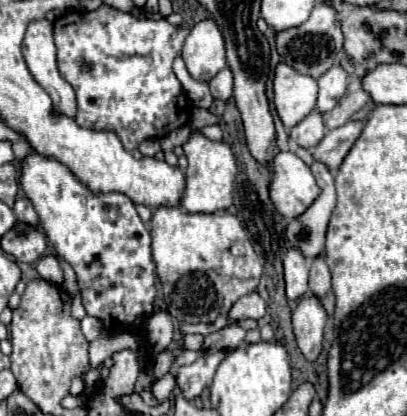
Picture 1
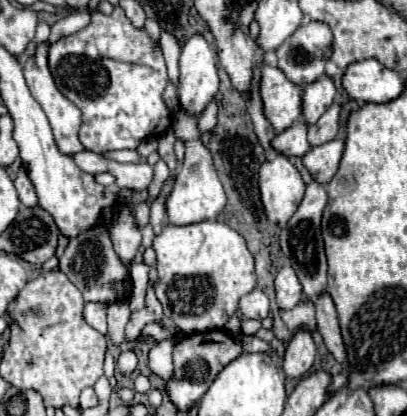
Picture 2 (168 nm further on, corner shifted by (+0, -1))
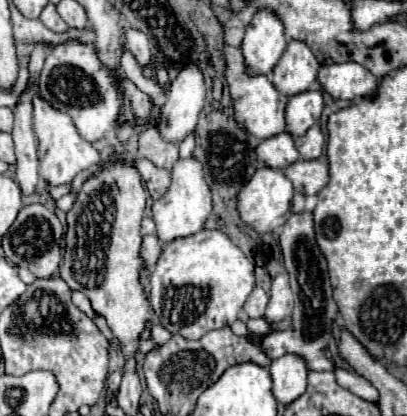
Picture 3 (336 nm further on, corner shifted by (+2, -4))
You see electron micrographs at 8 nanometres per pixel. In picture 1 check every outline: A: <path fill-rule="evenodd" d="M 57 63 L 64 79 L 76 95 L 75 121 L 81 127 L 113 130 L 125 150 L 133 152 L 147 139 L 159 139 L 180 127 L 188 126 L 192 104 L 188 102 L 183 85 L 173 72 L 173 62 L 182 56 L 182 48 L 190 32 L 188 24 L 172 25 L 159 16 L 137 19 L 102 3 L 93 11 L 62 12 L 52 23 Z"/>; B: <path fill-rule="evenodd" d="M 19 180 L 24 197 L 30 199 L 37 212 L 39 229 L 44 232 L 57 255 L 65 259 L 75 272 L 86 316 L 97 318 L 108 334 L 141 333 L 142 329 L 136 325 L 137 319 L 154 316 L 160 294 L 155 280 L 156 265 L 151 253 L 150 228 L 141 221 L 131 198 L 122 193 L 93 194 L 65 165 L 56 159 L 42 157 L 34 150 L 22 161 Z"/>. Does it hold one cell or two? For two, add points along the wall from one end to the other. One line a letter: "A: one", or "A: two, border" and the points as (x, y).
A: one
B: one

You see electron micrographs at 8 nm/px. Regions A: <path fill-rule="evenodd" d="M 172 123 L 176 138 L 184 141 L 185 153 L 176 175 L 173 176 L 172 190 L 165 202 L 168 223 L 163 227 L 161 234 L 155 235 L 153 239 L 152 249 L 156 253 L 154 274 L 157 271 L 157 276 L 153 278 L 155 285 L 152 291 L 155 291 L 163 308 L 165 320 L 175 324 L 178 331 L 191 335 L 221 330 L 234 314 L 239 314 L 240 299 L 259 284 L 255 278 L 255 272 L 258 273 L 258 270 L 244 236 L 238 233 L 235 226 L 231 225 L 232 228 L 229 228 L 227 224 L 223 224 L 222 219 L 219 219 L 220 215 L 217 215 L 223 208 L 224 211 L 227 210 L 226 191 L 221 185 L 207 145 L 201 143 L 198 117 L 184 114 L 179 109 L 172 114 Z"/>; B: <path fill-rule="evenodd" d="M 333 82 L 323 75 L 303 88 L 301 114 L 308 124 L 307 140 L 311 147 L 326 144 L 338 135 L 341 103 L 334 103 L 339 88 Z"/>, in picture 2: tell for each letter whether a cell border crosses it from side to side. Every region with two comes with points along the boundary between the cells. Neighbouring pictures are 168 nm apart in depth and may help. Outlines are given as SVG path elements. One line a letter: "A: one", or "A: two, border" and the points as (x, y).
A: two, border (218, 219), (205, 219), (186, 225), (167, 224)
B: two, border (333, 103), (314, 123), (308, 126)

